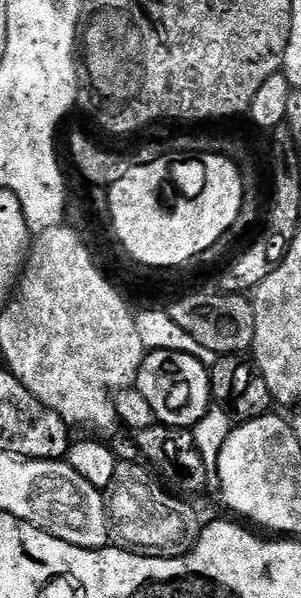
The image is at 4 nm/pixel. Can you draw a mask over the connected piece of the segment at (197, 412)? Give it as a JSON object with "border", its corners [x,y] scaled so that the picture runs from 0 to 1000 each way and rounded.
{"border":[[[502,587],[472,607],[452,649],[498,674],[528,709],[641,716],[704,679],[698,620],[651,597],[595,587]]]}

